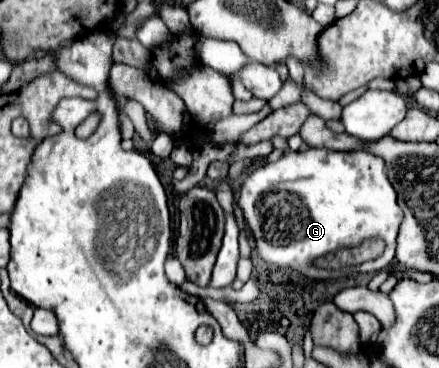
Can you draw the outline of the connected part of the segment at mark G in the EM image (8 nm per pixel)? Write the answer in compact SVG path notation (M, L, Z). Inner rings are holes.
M288 150L276 162L266 162L244 178L238 206L254 234L258 254L272 268L300 272L318 280L386 268L394 258L398 226L402 222L402 208L388 182L384 160L366 150ZM368 238L380 238L386 244L382 256L372 262L340 270L322 270L312 264L320 256L360 246Z

